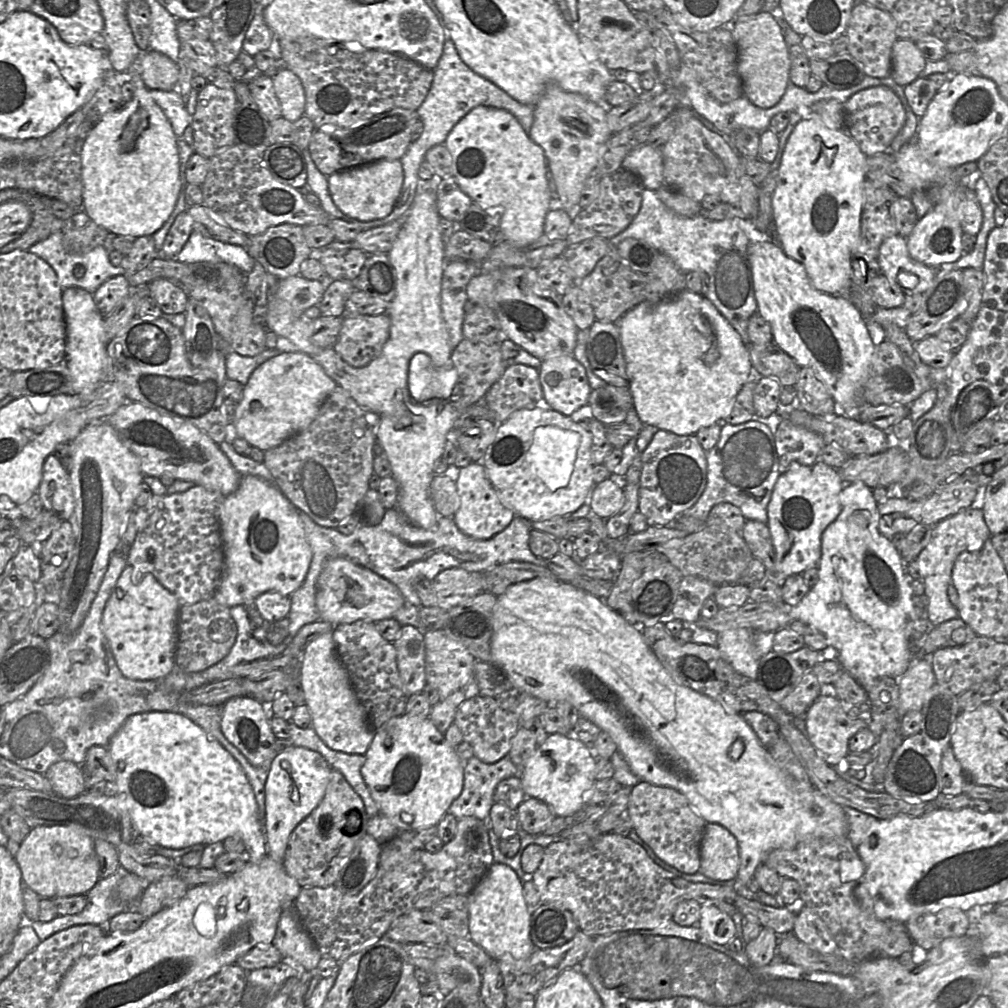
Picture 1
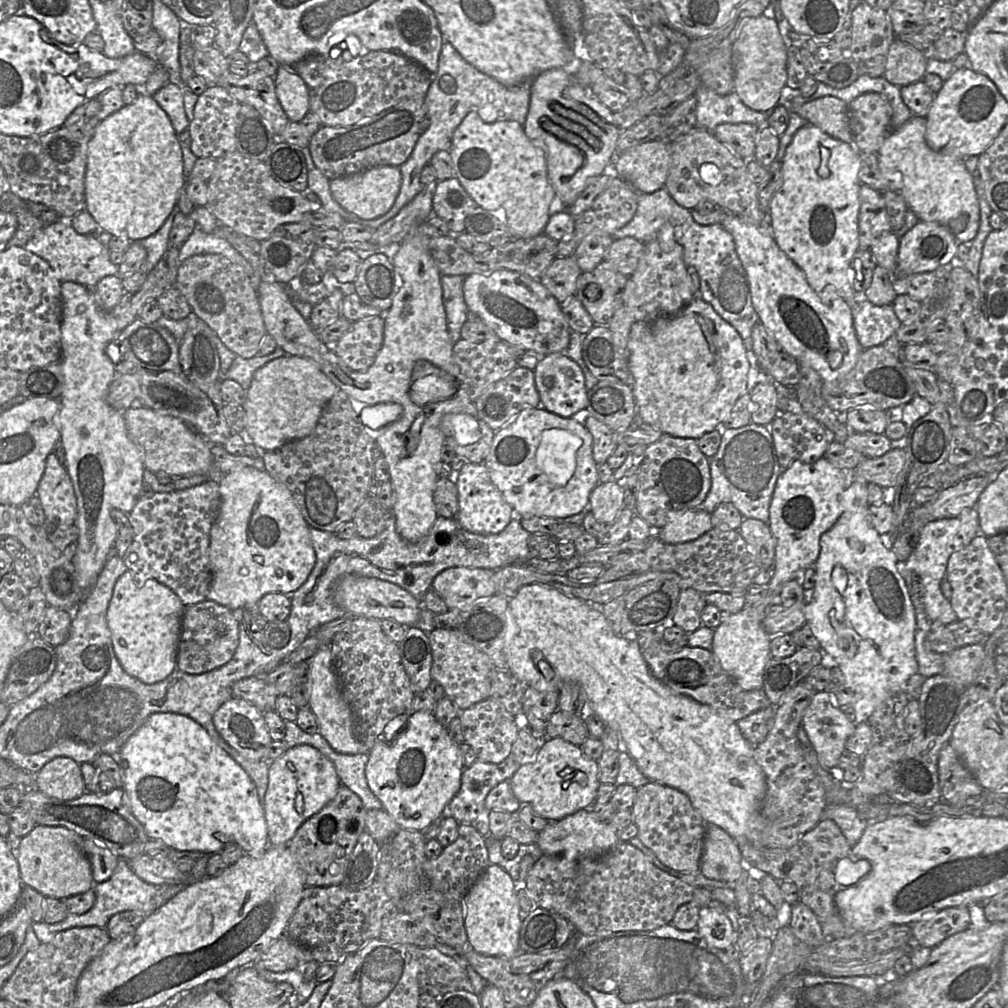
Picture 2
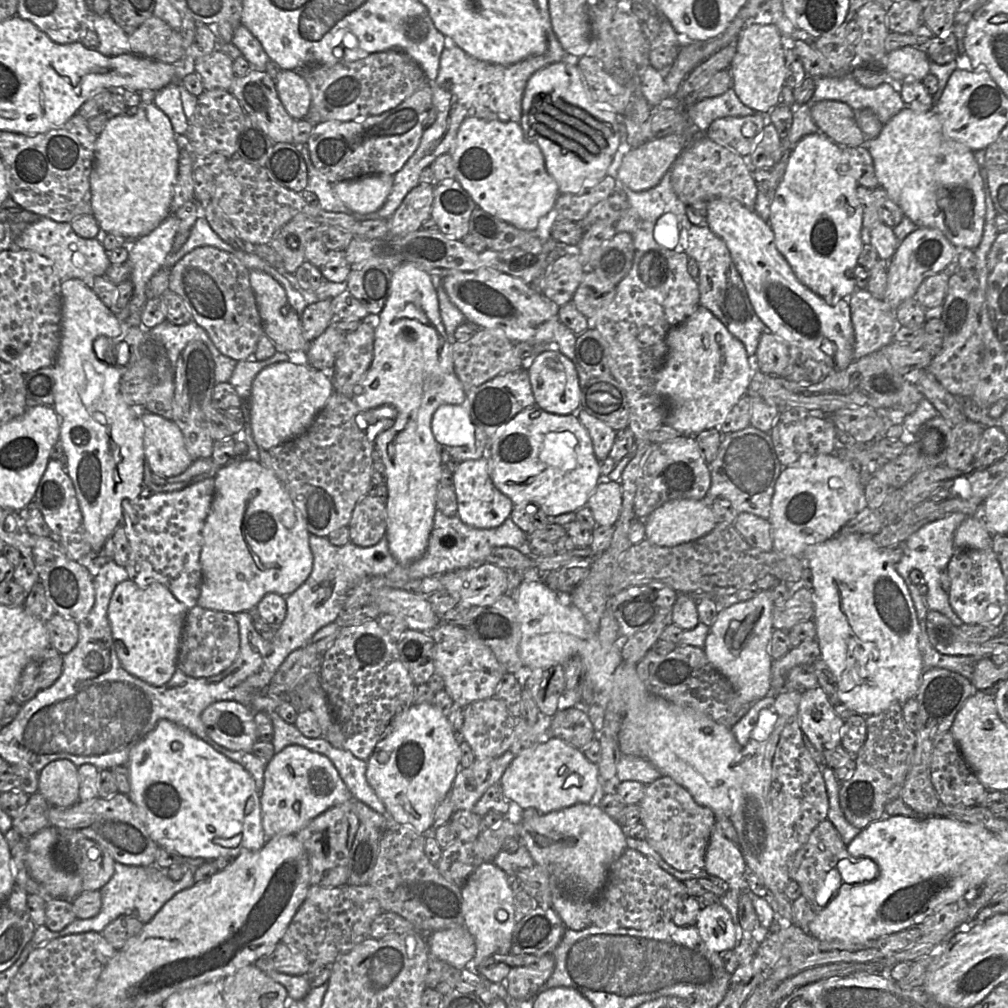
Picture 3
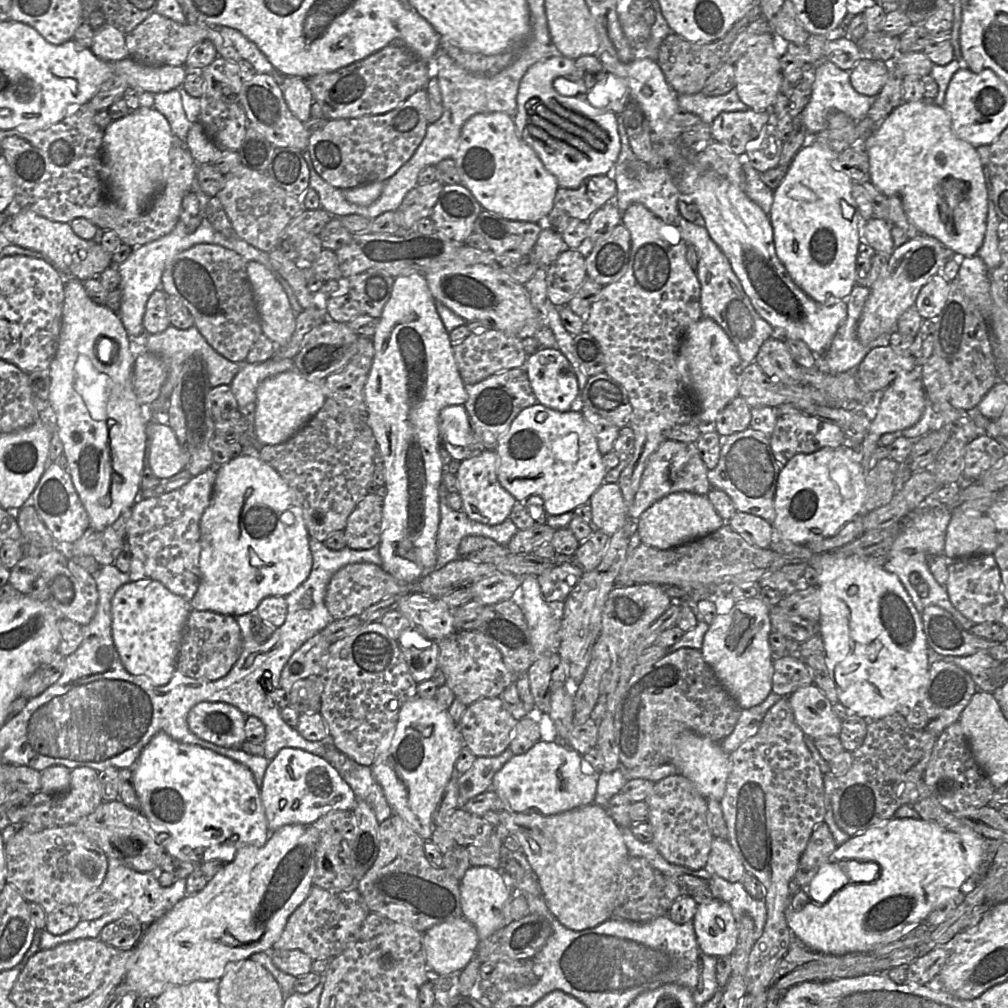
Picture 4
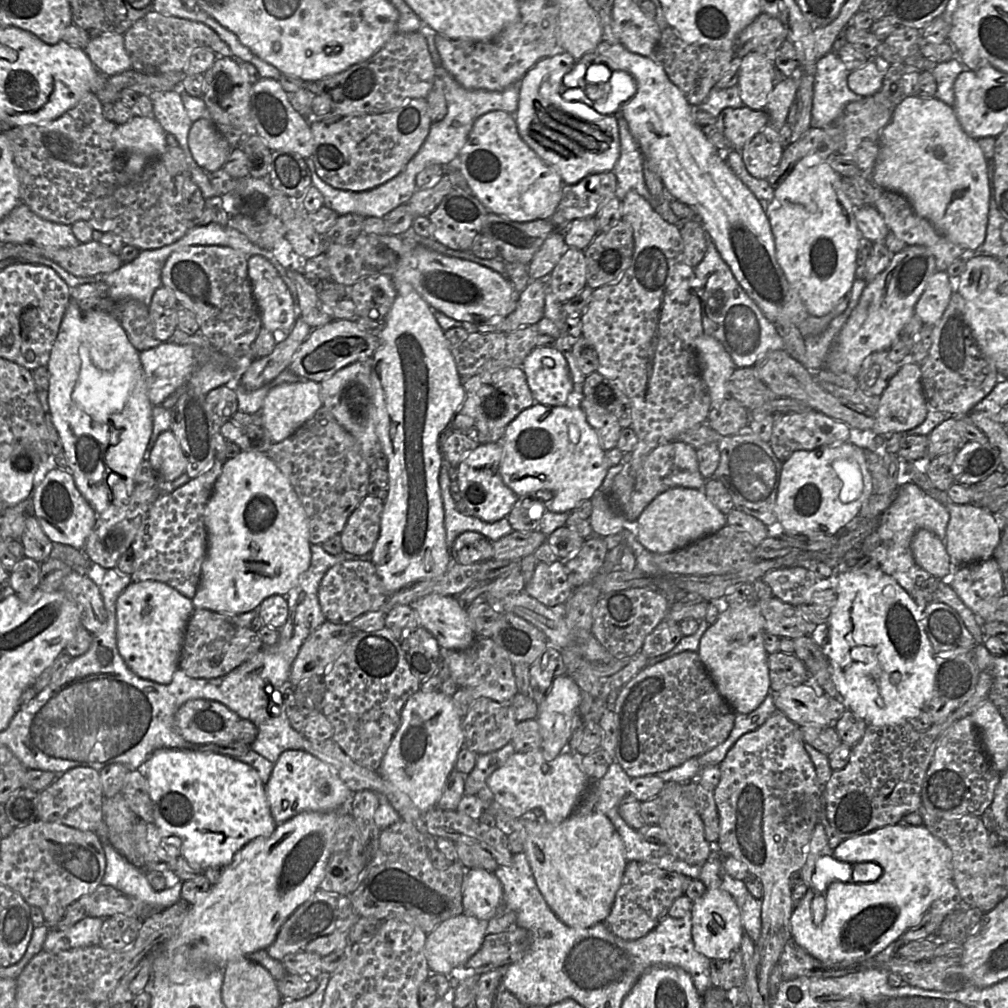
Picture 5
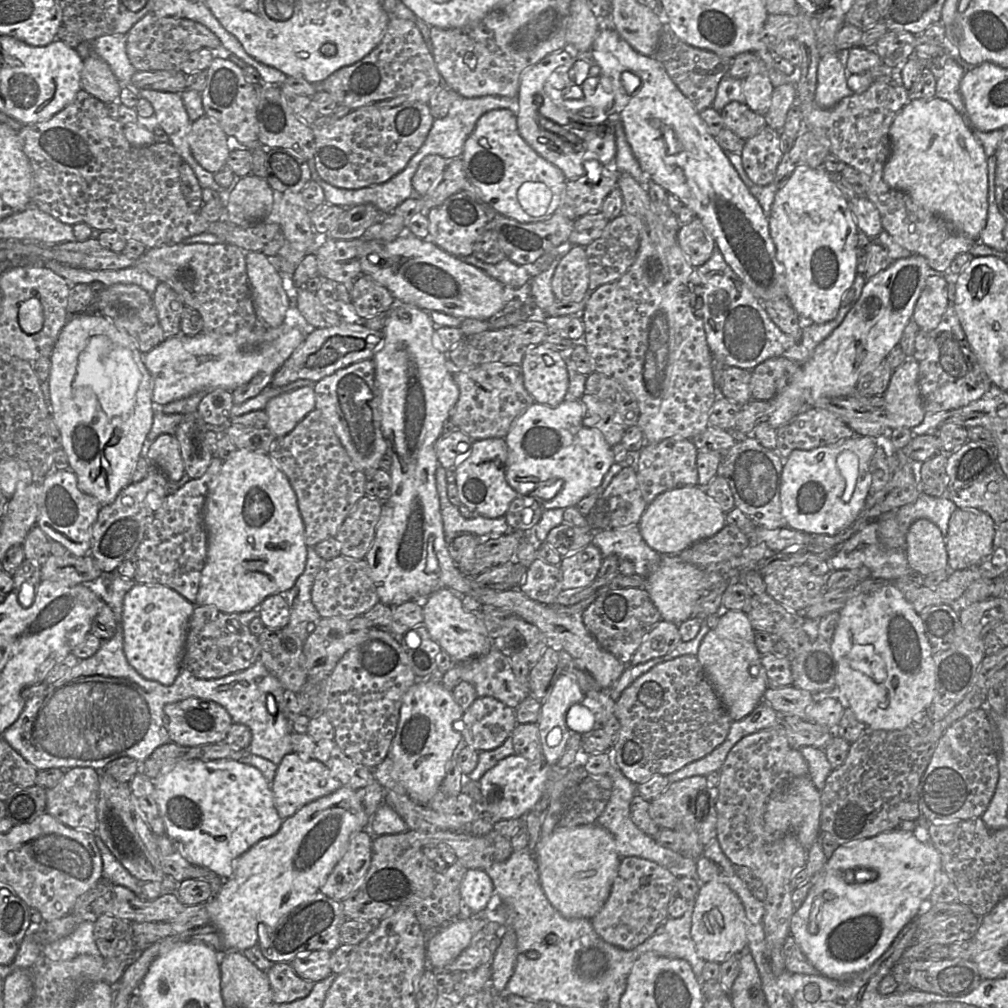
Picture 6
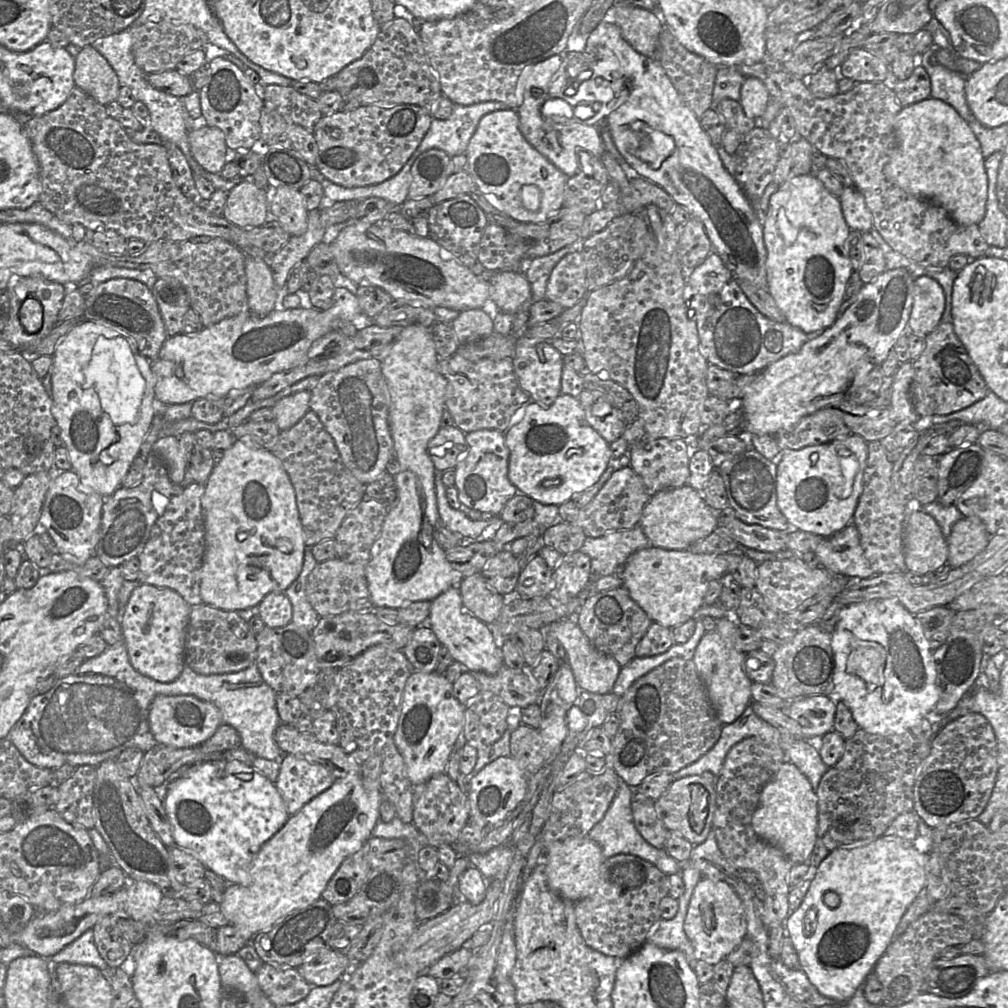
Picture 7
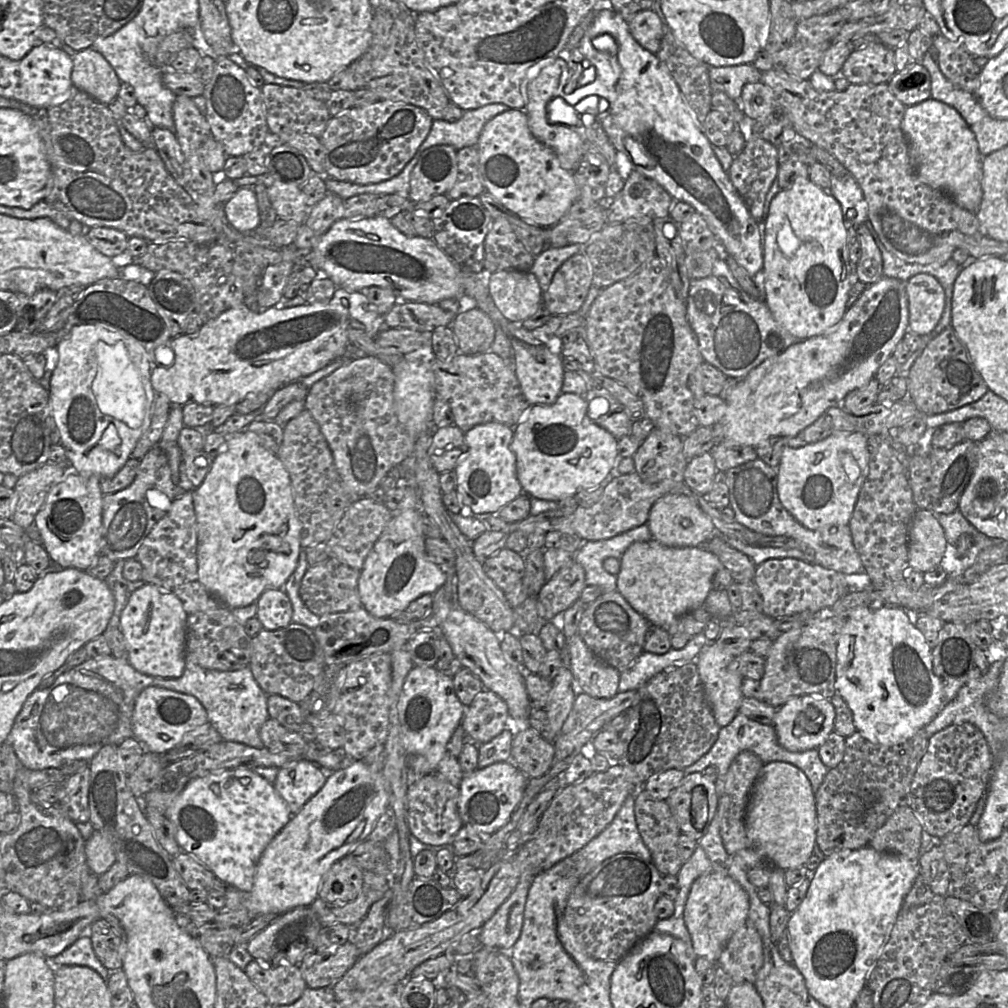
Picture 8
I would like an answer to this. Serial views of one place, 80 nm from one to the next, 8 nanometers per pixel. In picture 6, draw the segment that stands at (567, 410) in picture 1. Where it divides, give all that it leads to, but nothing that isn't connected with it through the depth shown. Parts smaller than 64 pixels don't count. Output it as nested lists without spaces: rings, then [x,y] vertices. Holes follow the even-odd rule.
[[[542,342],[525,353],[520,366],[524,387],[536,403],[555,407],[568,398],[569,377],[565,359],[559,351],[547,348]]]

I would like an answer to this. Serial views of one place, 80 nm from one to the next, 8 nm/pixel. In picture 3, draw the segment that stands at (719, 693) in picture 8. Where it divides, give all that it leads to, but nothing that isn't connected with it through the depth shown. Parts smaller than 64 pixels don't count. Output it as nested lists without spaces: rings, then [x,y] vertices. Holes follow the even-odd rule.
[[[761,590],[746,601],[731,601],[723,606],[709,627],[703,648],[711,665],[726,677],[739,696],[754,703],[770,694],[772,657],[770,641],[774,630],[772,624],[772,594]]]

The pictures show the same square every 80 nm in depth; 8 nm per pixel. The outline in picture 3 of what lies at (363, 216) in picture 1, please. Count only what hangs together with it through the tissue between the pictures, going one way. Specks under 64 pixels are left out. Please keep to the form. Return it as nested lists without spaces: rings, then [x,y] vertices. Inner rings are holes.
[[[380,173],[332,183],[334,192],[351,210],[368,214],[380,209],[386,202],[394,176]]]

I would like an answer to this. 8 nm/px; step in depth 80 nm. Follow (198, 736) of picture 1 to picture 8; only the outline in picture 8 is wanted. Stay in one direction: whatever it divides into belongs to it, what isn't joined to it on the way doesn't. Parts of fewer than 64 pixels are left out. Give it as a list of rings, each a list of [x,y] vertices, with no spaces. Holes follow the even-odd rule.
[[[231,769],[190,781],[167,808],[165,816],[176,828],[176,840],[182,851],[192,855],[226,885],[248,892],[253,888],[255,869],[263,851],[289,822],[292,813],[274,785],[263,777],[250,769]]]

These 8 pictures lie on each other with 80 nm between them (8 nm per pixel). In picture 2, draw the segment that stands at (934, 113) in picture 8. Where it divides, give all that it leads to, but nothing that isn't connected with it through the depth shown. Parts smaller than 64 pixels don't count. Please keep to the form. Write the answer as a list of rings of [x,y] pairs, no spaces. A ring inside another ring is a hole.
[[[915,115],[889,133],[877,152],[879,169],[889,181],[889,190],[899,193],[920,221],[937,222],[947,227],[959,243],[970,242],[977,235],[980,223],[973,177],[964,165],[964,158],[932,150],[925,133],[926,118]]]

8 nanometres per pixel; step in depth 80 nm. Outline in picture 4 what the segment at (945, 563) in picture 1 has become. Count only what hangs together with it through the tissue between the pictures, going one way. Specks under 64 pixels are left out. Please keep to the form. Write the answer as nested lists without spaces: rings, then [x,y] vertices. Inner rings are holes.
[[[931,495],[915,510],[909,513],[902,520],[902,530],[895,539],[893,545],[888,551],[888,561],[884,564],[884,569],[894,573],[900,579],[906,589],[914,606],[918,609],[918,602],[923,602],[924,607],[928,605],[939,606],[952,614],[963,628],[969,631],[974,623],[962,615],[951,603],[946,587],[939,584],[927,565],[927,556],[930,554],[943,555],[945,549],[945,538],[947,527],[951,520],[951,510],[946,505],[933,500]],[[912,572],[920,573],[921,577],[929,586],[929,594],[925,600],[921,600],[916,587],[910,582]]]

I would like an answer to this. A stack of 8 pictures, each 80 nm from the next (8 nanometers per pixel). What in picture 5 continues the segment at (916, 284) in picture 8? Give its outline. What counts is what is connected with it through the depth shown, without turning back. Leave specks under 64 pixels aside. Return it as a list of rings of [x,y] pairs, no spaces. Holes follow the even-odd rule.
[[[936,271],[928,280],[926,288],[915,306],[915,314],[923,324],[935,326],[942,318],[952,292],[953,278],[945,271]]]

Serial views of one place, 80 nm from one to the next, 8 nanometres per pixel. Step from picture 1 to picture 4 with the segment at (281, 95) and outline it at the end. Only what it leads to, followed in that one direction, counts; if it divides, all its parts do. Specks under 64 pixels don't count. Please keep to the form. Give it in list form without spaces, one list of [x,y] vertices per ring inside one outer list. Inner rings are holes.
[[[287,76],[280,88],[290,111],[301,122],[310,119],[313,95],[306,80],[297,76]]]

